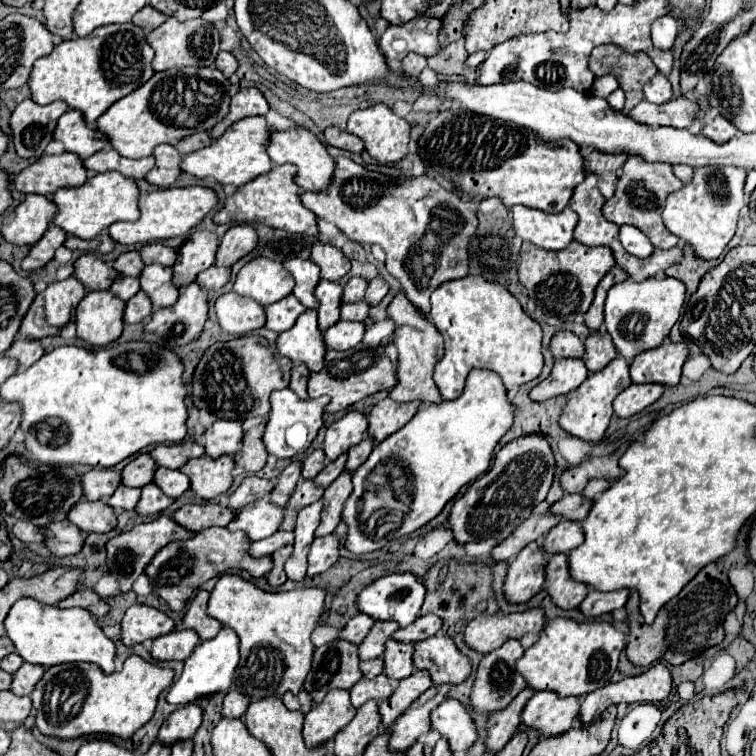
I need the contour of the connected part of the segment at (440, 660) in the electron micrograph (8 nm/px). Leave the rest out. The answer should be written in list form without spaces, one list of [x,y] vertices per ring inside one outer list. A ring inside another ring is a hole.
[[[436,634],[416,644],[414,664],[420,670],[428,670],[434,684],[464,682],[472,674],[472,662],[462,654],[456,642],[446,634]]]

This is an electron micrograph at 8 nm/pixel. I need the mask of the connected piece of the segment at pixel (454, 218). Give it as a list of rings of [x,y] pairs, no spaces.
[[[340,158],[336,162],[334,182],[326,192],[302,192],[302,204],[312,210],[318,218],[336,224],[350,240],[358,244],[378,244],[386,252],[386,270],[400,280],[406,296],[424,314],[430,312],[430,294],[442,282],[462,278],[468,274],[468,244],[472,234],[476,234],[478,200],[464,202],[456,190],[446,190],[428,174],[418,178],[388,178],[384,174],[372,172],[352,158]]]

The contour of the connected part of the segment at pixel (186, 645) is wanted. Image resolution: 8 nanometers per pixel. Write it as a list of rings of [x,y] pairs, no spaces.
[[[172,630],[154,640],[150,654],[156,660],[186,660],[198,642],[194,630]]]

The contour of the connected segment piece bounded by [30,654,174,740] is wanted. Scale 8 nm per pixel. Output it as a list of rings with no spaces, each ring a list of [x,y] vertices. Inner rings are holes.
[[[132,654],[128,656],[128,660],[124,662],[124,668],[120,672],[112,672],[112,674],[104,674],[100,672],[98,666],[92,666],[90,662],[78,662],[78,664],[60,664],[60,666],[52,666],[46,670],[46,674],[42,676],[42,680],[36,684],[34,692],[32,692],[32,704],[34,704],[34,714],[38,718],[38,726],[42,728],[44,734],[62,738],[62,740],[70,740],[70,738],[78,738],[84,734],[114,734],[120,738],[130,738],[140,726],[144,726],[154,710],[156,710],[156,702],[158,696],[170,688],[174,678],[174,670],[172,668],[160,668],[158,664],[146,662],[144,658]],[[62,670],[82,670],[84,674],[84,684],[82,688],[86,688],[86,700],[82,706],[74,708],[74,716],[72,722],[66,722],[64,728],[58,724],[48,724],[48,716],[44,712],[44,686]]]

